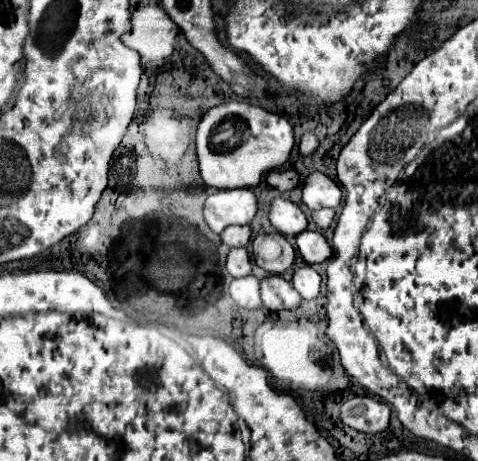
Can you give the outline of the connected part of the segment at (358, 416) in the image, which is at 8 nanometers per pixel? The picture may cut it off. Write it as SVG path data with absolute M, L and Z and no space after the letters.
M352 397L342 405L342 421L362 433L380 433L390 423L390 407L370 397Z

